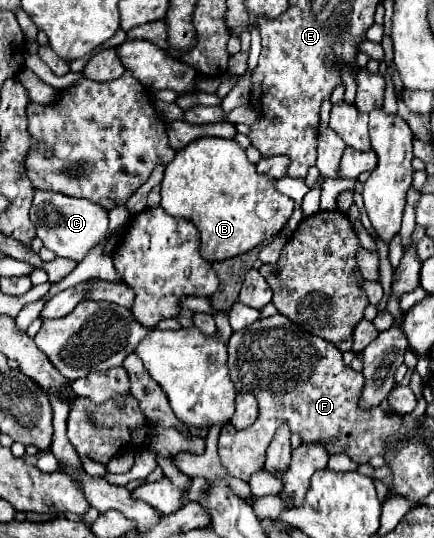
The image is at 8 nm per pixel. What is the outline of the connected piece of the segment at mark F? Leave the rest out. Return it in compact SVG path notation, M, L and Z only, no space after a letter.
M276 313L268 319L258 319L254 325L246 329L246 341L230 341L228 345L230 355L230 377L240 393L252 393L258 401L258 419L254 425L242 431L234 429L222 429L220 441L218 441L218 455L220 463L226 467L226 471L232 477L248 481L250 475L264 469L264 457L266 449L280 425L288 425L290 433L300 435L302 443L320 443L324 449L334 453L344 453L356 463L368 463L374 455L384 455L384 447L388 443L394 443L400 439L398 431L402 425L402 415L398 413L384 413L380 407L372 411L362 411L358 407L358 399L364 387L364 377L354 371L352 367L344 365L342 353L326 339L320 339L316 335L310 335L302 331L298 325L294 325L288 317Z

